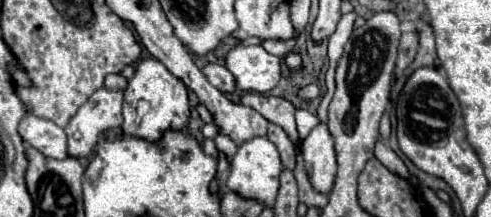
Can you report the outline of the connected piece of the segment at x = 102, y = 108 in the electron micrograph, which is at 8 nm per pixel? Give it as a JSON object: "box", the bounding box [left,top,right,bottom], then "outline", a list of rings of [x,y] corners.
{"box":[65,88,123,156],"outline":[[[99,88],[91,100],[95,100],[97,106],[85,110],[81,106],[65,126],[69,138],[69,156],[89,156],[105,130],[117,130],[123,124],[123,90]]]}

